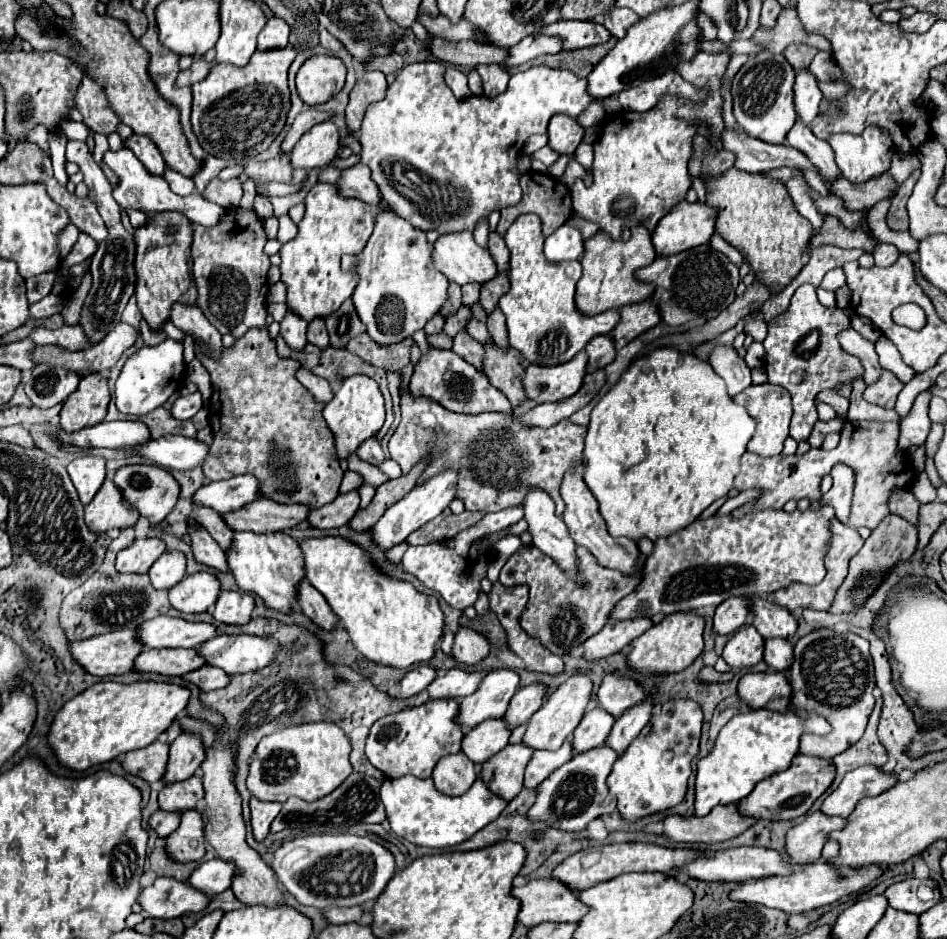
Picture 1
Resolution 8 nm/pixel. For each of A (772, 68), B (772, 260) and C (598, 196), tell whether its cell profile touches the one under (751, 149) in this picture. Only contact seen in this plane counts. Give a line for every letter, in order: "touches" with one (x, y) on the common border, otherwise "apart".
A: touches (758, 137)
B: touches (747, 171)
C: touches (718, 138)

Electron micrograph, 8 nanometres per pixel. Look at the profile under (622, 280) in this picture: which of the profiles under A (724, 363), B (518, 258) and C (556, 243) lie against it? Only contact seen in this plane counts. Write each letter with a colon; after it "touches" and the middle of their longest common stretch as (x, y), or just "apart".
A: apart
B: touches (574, 298)
C: touches (583, 250)

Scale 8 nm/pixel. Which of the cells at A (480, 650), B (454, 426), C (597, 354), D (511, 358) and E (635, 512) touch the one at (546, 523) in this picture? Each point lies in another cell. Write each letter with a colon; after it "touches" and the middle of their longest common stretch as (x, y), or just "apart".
A: apart
B: touches (547, 492)
C: apart
D: apart
E: apart

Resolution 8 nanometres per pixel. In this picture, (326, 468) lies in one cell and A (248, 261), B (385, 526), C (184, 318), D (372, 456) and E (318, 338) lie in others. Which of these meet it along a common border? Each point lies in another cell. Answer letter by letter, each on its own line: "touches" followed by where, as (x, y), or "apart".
A: touches (248, 330)
B: apart
C: touches (207, 349)
D: apart
E: apart

